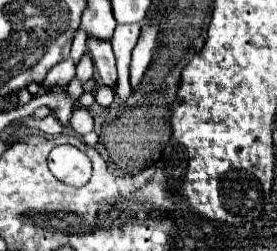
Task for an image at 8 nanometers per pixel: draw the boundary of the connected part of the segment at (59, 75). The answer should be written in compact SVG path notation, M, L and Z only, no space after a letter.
M66 59L64 63L52 67L50 73L48 73L48 77L42 81L42 87L48 89L48 91L54 89L54 87L66 89L68 83L74 79L74 67L76 67L76 65L72 63L72 59Z

